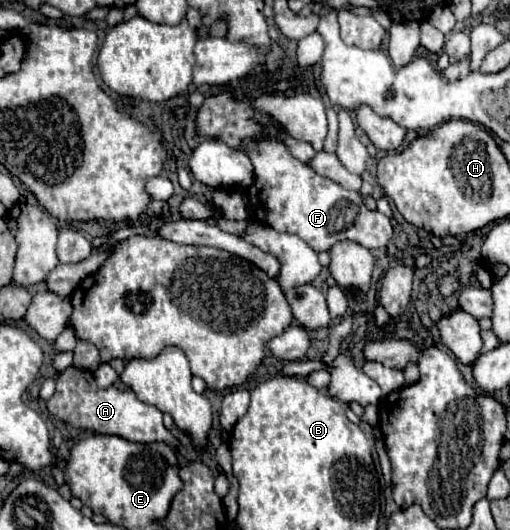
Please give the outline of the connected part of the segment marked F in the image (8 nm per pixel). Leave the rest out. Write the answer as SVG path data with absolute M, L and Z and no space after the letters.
M265 140L257 146L241 146L255 166L255 184L249 188L253 214L279 232L303 238L315 252L329 250L337 240L353 240L369 250L377 250L393 236L391 220L379 210L369 210L361 202L361 194L345 190L341 184L321 178L309 164L299 162L281 142Z

